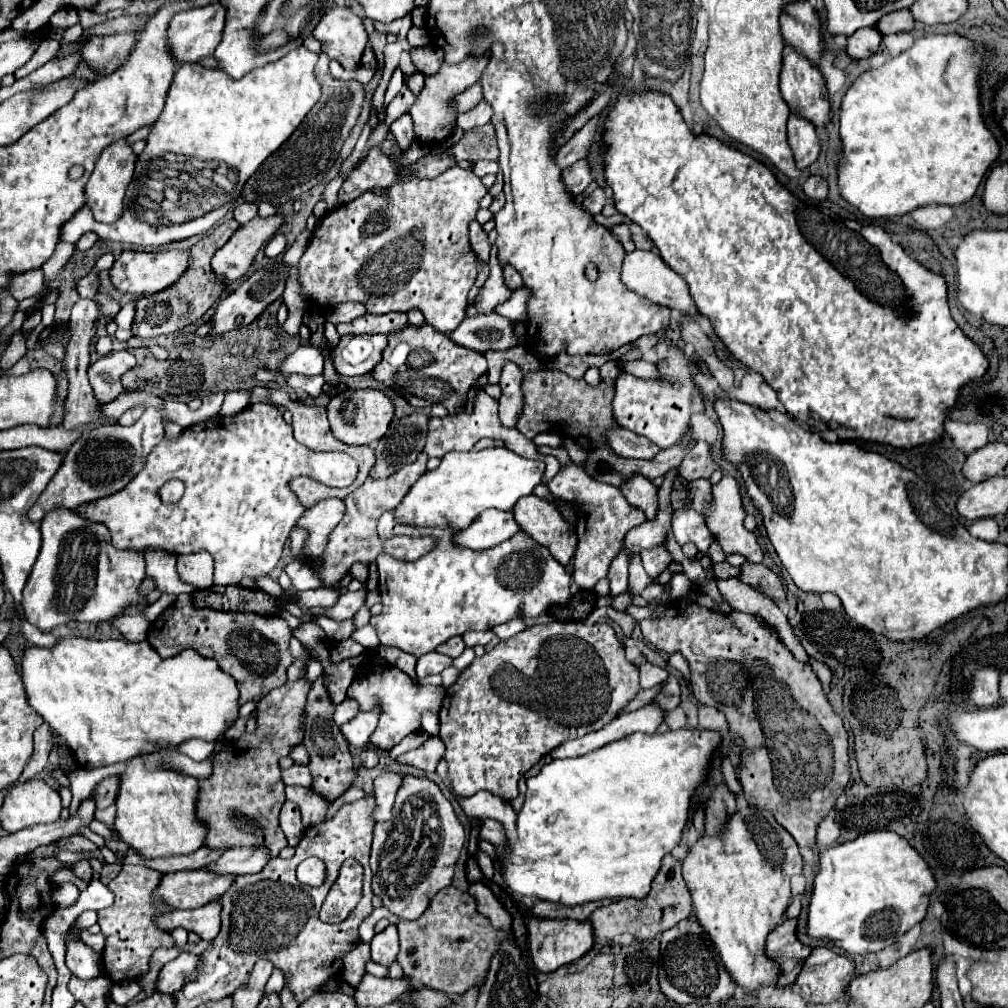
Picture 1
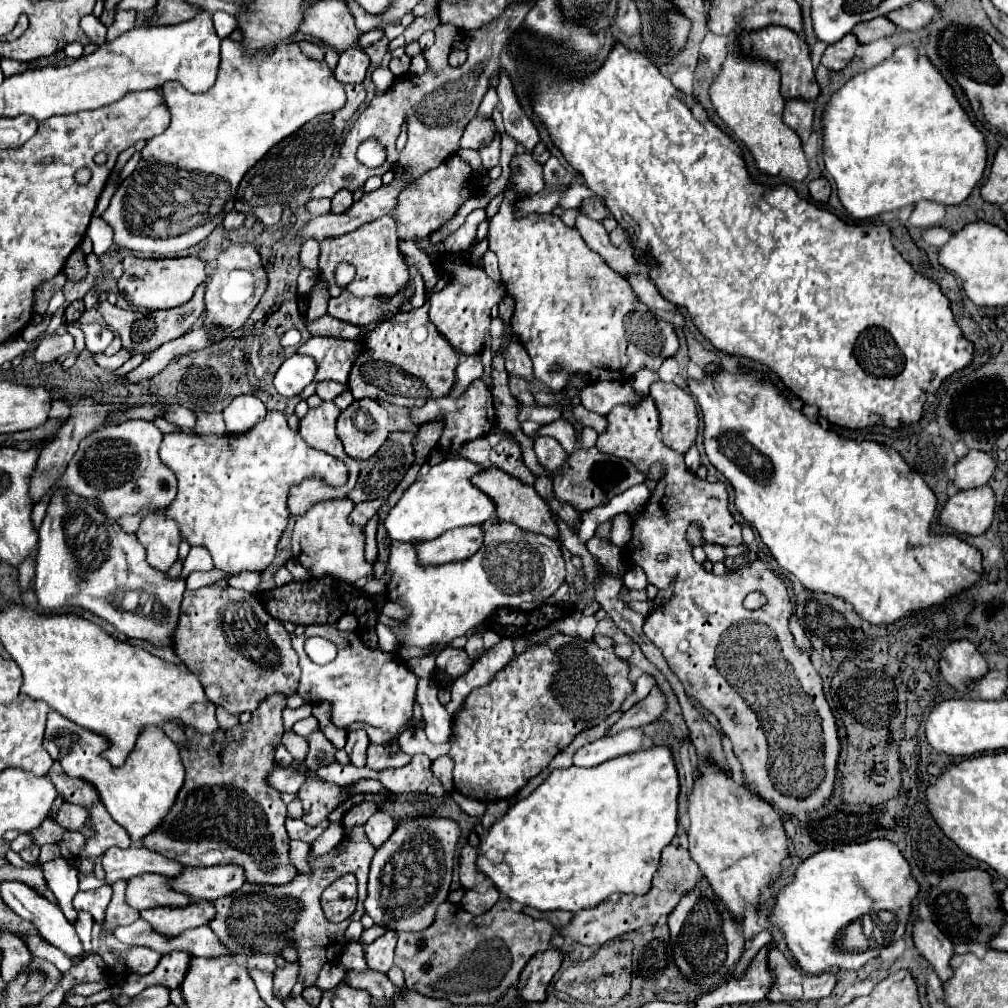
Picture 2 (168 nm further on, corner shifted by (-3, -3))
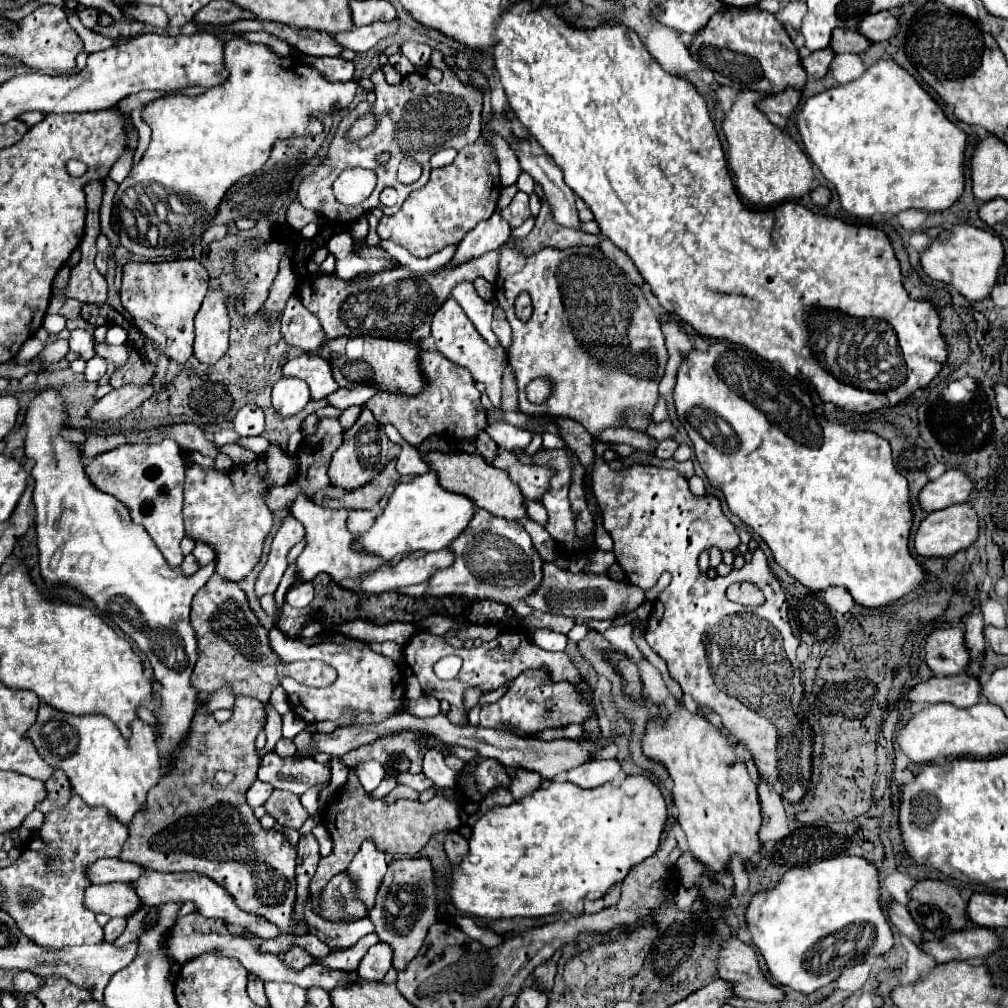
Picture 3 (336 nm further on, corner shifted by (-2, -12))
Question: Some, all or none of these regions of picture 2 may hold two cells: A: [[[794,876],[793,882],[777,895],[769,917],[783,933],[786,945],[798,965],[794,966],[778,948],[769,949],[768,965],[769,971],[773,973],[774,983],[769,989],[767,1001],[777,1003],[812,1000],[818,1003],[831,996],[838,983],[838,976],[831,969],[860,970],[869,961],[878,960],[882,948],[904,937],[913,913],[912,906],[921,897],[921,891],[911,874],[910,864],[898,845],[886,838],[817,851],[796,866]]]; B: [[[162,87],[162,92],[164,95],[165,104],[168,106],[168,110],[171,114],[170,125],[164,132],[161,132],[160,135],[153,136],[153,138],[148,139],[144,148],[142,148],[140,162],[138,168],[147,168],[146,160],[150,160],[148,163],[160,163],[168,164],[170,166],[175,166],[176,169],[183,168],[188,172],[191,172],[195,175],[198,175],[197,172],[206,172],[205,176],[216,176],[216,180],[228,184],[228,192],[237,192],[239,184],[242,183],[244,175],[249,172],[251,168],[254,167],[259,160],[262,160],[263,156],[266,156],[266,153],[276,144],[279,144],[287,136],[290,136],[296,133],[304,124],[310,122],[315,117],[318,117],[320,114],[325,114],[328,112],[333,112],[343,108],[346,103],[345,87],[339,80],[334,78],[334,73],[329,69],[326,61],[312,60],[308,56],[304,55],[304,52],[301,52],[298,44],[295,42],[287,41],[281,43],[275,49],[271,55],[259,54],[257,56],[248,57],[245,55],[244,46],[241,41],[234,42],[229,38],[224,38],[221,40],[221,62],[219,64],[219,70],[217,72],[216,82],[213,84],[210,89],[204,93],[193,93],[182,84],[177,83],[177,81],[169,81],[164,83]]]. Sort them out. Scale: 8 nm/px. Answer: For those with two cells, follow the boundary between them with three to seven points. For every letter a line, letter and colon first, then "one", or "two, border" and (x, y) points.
A: two, border (798, 964), (807, 972), (816, 973), (829, 970)
B: one

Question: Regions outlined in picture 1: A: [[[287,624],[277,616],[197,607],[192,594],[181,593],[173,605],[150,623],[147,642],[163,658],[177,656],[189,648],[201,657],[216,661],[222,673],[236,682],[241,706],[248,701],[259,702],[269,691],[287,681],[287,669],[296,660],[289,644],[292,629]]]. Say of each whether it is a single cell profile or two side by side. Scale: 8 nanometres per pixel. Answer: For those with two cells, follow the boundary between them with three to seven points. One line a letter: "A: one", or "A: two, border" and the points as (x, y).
A: one

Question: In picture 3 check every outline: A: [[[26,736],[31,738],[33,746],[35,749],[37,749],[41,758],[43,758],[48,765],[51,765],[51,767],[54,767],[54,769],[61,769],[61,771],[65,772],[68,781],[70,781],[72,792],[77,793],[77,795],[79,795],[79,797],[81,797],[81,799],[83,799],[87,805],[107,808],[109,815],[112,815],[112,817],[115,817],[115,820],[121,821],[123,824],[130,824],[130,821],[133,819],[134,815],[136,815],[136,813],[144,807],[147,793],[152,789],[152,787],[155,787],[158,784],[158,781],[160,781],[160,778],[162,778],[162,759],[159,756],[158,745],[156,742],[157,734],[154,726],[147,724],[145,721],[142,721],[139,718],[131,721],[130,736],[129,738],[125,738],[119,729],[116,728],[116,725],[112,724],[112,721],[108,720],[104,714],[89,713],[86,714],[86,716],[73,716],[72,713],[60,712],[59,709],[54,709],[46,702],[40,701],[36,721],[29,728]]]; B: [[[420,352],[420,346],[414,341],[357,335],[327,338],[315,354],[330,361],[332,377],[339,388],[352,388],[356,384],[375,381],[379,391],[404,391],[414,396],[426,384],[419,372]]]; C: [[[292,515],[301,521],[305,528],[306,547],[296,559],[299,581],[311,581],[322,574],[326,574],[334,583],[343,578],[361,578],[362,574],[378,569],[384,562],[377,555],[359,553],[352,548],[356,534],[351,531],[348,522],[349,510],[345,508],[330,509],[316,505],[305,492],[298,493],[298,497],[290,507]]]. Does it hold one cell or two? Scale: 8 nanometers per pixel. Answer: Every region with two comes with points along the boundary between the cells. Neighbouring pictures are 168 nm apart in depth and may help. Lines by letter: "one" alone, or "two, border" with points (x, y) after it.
A: one
B: one
C: one

